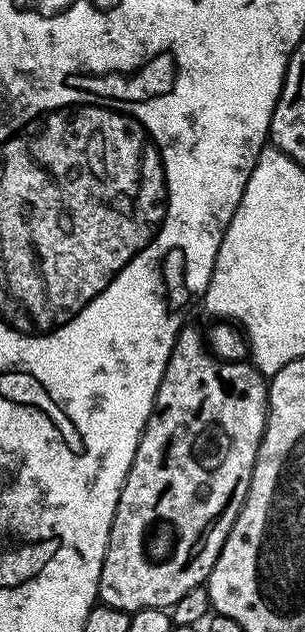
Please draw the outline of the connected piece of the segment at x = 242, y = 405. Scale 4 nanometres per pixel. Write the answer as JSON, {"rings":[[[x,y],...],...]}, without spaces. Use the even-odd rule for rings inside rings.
{"rings":[[[190,323],[185,324],[178,332],[177,339],[174,342],[173,349],[170,351],[169,360],[166,362],[166,372],[164,377],[160,381],[160,389],[156,393],[154,398],[154,411],[148,417],[146,427],[142,431],[142,436],[138,442],[138,448],[136,449],[136,457],[132,461],[130,466],[130,472],[126,478],[126,484],[122,487],[120,493],[120,501],[116,505],[116,513],[114,514],[114,520],[112,521],[112,529],[110,530],[110,540],[106,546],[106,556],[102,562],[102,568],[100,569],[100,577],[98,578],[98,599],[107,607],[115,607],[121,611],[127,613],[133,613],[135,611],[141,611],[143,607],[161,607],[163,609],[173,608],[176,601],[180,601],[180,597],[184,597],[184,593],[188,593],[188,589],[196,589],[203,586],[206,579],[212,573],[212,565],[216,565],[216,557],[220,557],[220,549],[224,549],[224,541],[228,537],[228,533],[232,529],[232,525],[236,521],[236,517],[240,513],[240,509],[244,505],[246,500],[246,494],[248,493],[248,485],[252,481],[252,469],[256,465],[256,453],[260,449],[262,444],[262,438],[264,437],[264,429],[266,428],[266,388],[268,386],[267,380],[258,372],[258,368],[251,365],[246,361],[235,361],[232,363],[224,363],[222,360],[217,360],[210,353],[209,348],[205,345],[205,336],[203,332],[199,331]]]}

